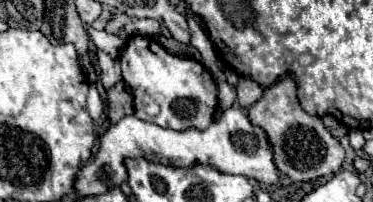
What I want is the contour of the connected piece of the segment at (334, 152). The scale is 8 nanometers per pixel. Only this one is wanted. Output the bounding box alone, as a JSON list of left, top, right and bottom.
[248,77,344,183]

